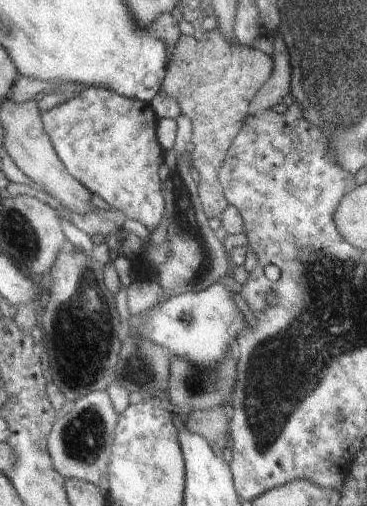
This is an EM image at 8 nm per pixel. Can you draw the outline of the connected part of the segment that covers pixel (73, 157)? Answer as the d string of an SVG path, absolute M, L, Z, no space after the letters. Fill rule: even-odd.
M87 87L69 93L64 102L52 107L41 118L44 131L68 173L83 183L101 205L122 211L124 217L139 221L153 234L167 214L158 177L160 165L164 161L164 149L157 138L158 119L151 102L130 99L101 87Z

